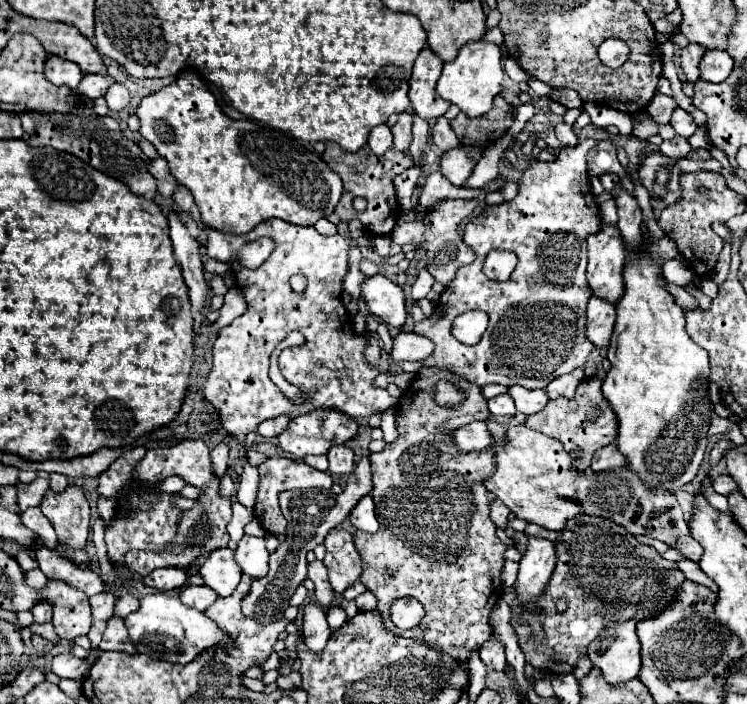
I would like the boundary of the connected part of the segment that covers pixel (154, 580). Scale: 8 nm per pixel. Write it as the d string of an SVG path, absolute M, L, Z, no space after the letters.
M161 567L151 571L147 577L143 577L143 583L159 589L159 591L171 591L187 585L187 571L185 569L173 569L173 567Z

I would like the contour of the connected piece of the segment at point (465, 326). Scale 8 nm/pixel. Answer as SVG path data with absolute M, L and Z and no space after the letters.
M479 309L463 313L453 323L453 335L457 339L461 339L461 343L465 343L465 345L469 345L469 343L473 345L485 333L487 321L489 321L489 315L483 313L483 311L479 311Z

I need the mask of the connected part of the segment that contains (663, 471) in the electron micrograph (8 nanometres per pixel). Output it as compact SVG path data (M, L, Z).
M669 237L661 241L651 239L649 247L645 241L643 253L631 257L625 265L625 293L617 303L617 321L611 335L611 345L607 359L611 361L611 371L607 373L601 391L605 401L611 405L617 417L617 439L615 445L627 459L627 467L643 481L649 489L677 491L683 489L695 475L705 455L707 429L711 421L711 401L707 395L707 375L709 359L703 347L699 347L685 331L685 317L681 307L675 303L673 295L657 279L661 273L663 259L677 257L677 243Z

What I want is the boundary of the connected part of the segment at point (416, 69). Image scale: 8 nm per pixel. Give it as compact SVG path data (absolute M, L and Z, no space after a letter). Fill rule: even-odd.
M427 47L419 53L413 65L413 75L409 79L411 109L415 115L419 115L425 121L441 117L451 105L449 101L437 97L435 93L435 83L441 75L441 69L443 61Z

